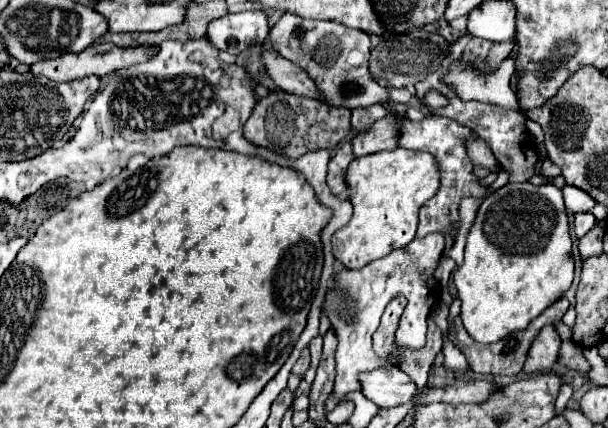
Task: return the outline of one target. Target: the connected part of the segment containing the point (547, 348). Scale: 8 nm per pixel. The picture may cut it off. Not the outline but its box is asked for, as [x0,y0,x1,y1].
[523,327,561,375]

